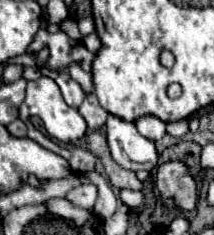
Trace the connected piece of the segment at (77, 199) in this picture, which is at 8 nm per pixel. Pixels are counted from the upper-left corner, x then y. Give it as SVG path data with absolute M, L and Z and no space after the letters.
M79 184L79 186L73 188L65 198L67 198L73 206L91 210L93 204L95 204L95 200L97 200L97 186L95 186L95 184Z

